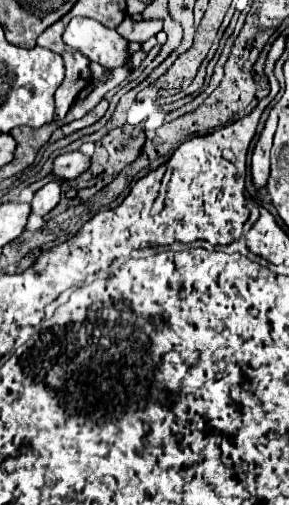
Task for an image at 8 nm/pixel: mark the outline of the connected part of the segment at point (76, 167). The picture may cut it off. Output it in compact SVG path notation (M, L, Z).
M70 152L70 154L60 154L54 160L54 174L66 180L72 180L86 172L90 168L90 156L82 152Z

